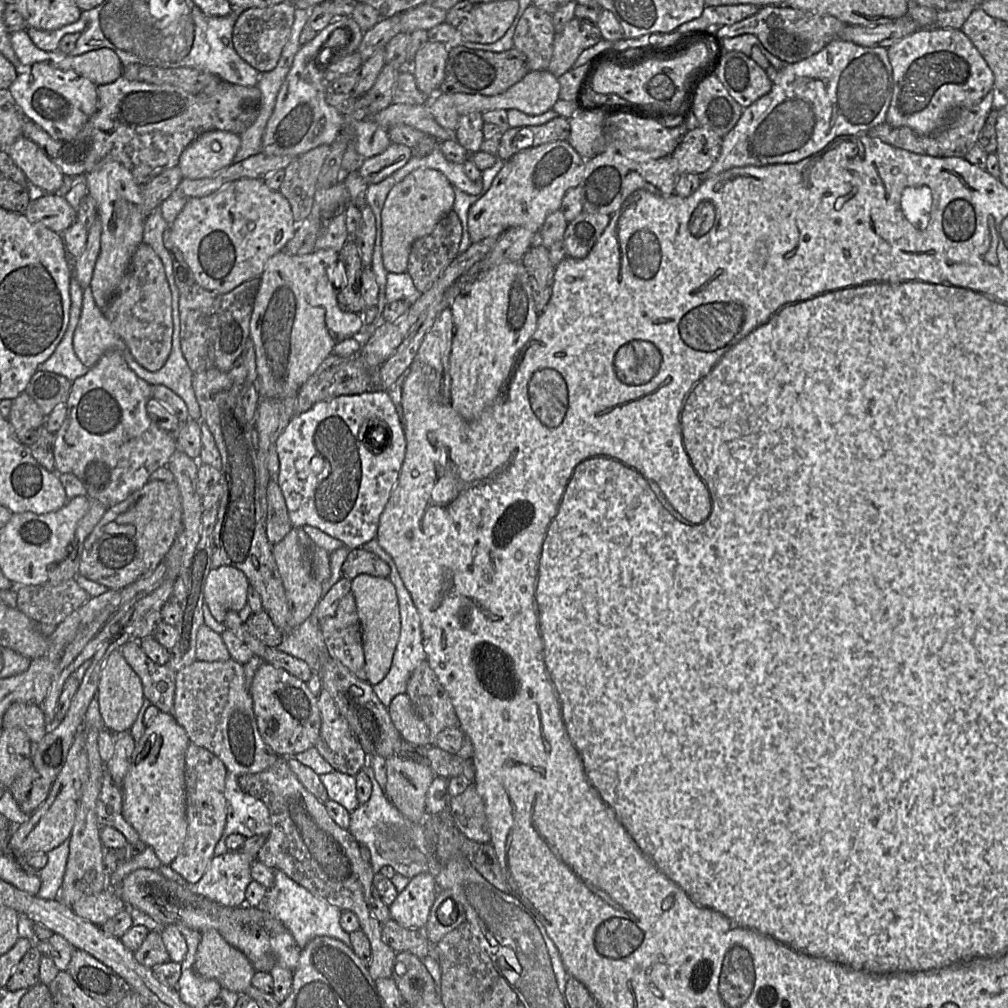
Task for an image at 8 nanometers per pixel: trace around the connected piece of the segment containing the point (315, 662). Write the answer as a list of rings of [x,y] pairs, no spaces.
[[[311,615],[300,626],[285,633],[279,651],[305,661],[312,671],[319,671],[322,661],[329,655],[318,620]]]

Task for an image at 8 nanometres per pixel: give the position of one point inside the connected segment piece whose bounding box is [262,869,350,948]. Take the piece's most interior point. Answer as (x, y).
(306, 915)

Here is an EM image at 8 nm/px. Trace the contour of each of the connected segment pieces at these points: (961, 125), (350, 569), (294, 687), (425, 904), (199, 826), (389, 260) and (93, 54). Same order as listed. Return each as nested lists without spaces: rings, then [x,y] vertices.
[[[993,88],[976,104],[952,111],[948,115],[944,125],[933,134],[920,135],[908,127],[893,127],[887,122],[869,129],[867,134],[870,137],[879,138],[886,144],[916,154],[933,157],[964,158],[966,153],[977,143],[978,136],[985,125],[989,113],[993,109],[995,92],[996,91]]]
[[[361,547],[350,550],[342,565],[342,578],[349,580],[362,574],[388,578],[389,573],[390,566],[385,561]]]
[[[264,662],[255,672],[250,694],[260,735],[276,754],[294,756],[315,746],[321,716],[317,695],[311,692],[306,682],[282,668]]]
[[[418,874],[389,906],[391,919],[408,929],[423,929],[438,892],[434,875]]]
[[[190,742],[185,757],[185,797],[188,822],[187,835],[177,857],[169,865],[188,884],[197,883],[205,873],[226,825],[227,800],[225,781],[228,770],[211,751]]]
[[[435,169],[414,170],[390,190],[381,213],[382,259],[387,272],[407,272],[413,242],[433,231],[436,224],[453,210],[454,200],[453,186],[443,173]]]
[[[108,48],[90,51],[79,56],[65,56],[49,62],[56,69],[74,71],[95,85],[113,83],[123,75],[123,65],[117,54]]]

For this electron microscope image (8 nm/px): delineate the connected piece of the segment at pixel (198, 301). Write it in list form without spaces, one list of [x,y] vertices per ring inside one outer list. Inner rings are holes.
[[[260,277],[247,280],[228,293],[215,293],[198,285],[180,292],[180,343],[182,353],[196,372],[218,369],[228,372],[243,353],[250,337],[250,320]]]

